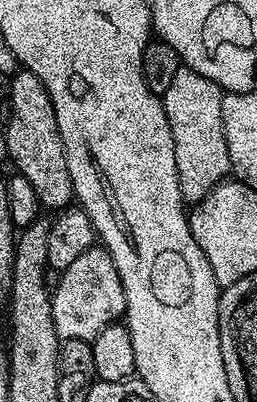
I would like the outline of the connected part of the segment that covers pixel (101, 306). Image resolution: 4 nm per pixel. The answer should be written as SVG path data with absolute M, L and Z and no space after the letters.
M94 245L78 256L70 268L61 272L58 288L52 292L54 328L62 340L73 338L91 342L98 336L98 332L102 332L102 328L121 321L125 304L126 296L118 268L114 268L114 260L103 245Z

